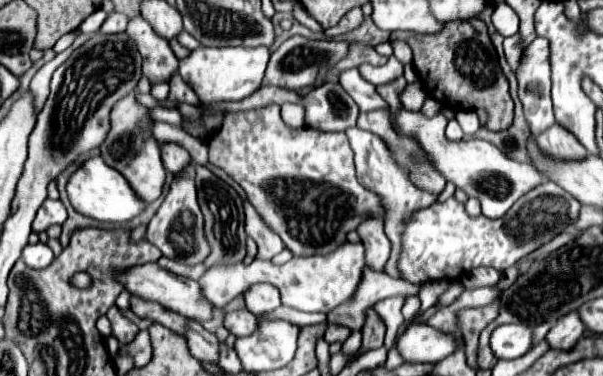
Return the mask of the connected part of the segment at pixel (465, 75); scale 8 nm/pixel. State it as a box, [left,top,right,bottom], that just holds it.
[390,20,514,130]

